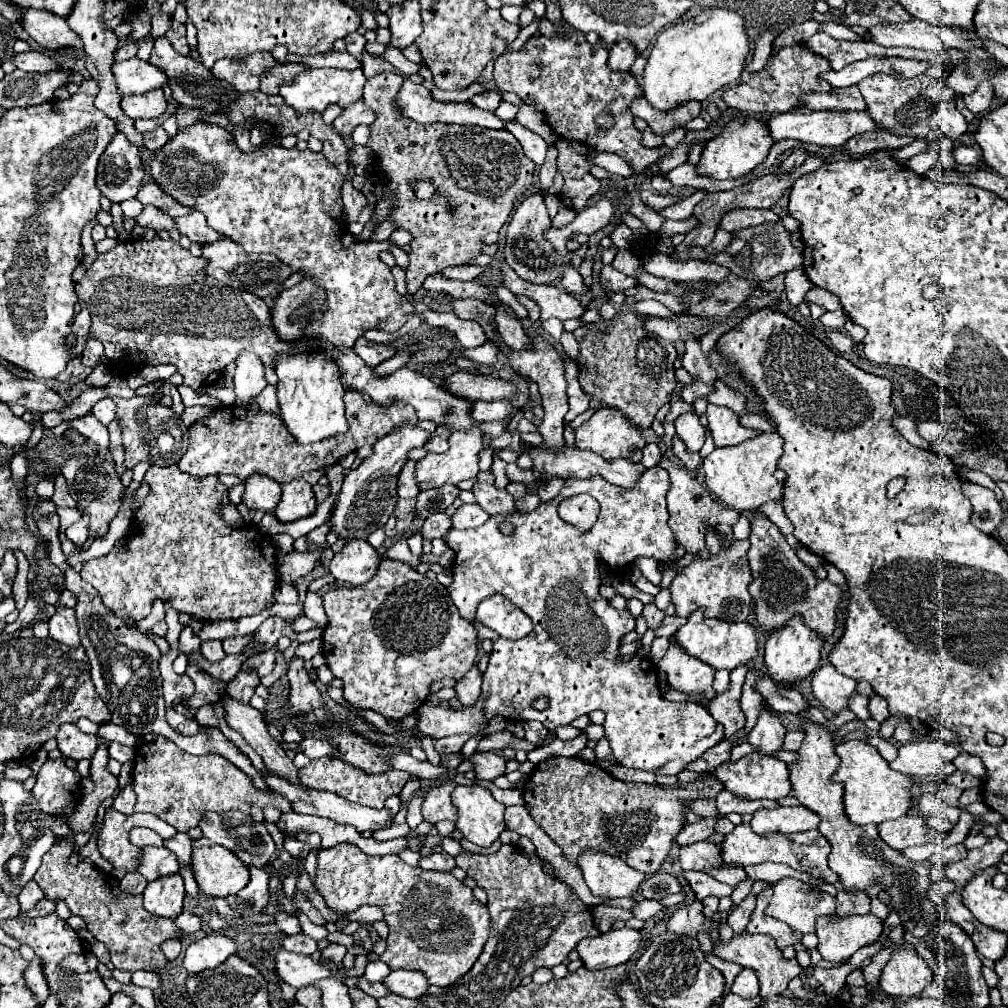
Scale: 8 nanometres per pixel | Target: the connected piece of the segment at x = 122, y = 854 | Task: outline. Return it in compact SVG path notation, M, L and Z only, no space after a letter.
M107 808L103 830L99 834L99 852L113 868L135 872L137 866L141 864L139 856L143 852L129 842L129 830L135 827L154 828L163 839L168 839L177 833L173 826L159 820L155 814L125 816L113 808Z

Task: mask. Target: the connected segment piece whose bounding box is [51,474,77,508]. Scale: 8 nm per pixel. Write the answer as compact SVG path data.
M57 474L57 478L55 478L55 492L53 492L51 500L57 506L63 506L63 508L75 508L77 506L77 502L69 494L69 488L67 488L67 482L65 482L63 474Z

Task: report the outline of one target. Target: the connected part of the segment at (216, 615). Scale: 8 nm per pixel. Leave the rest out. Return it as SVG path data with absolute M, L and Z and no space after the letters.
M151 466L145 474L151 486L149 496L137 510L141 520L141 532L131 534L127 546L113 550L107 556L89 560L83 564L81 578L89 582L101 594L103 604L119 618L131 616L143 620L151 612L155 598L171 600L177 612L187 612L203 622L235 620L241 616L259 614L269 602L273 602L273 590L279 582L275 570L275 550L271 537L261 533L255 526L229 528L217 514L219 504L227 504L227 486L219 484L215 476L191 476L173 466Z

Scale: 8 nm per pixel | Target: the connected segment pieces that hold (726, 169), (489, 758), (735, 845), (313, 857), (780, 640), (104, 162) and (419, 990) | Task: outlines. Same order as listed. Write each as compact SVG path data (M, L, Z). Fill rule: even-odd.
M743 116L743 118L731 120L729 124L723 126L721 134L717 134L715 138L711 138L705 144L701 162L697 164L697 174L711 176L717 180L739 178L743 174L747 174L749 170L753 170L755 166L759 166L767 158L773 144L775 142L769 136L769 128L767 128L765 120L755 118L755 116Z
M457 752L459 760L471 762L473 764L473 772L477 774L479 780L495 780L497 776L503 776L505 770L505 758L499 754L489 754L489 752L475 752L471 756L465 756L463 752Z
M739 824L731 834L725 836L721 846L723 846L723 862L729 866L747 868L747 866L763 864L763 862L781 862L781 864L787 864L787 866L791 866L799 872L805 872L813 878L819 878L827 884L837 882L837 874L831 872L827 866L827 856L831 852L829 842L817 832L817 829L799 832L799 834L772 834L767 838L761 838L753 830L749 830L747 824Z
M321 846L312 849L305 861L305 870L313 884L315 883L315 876L317 872L317 854L319 850L321 850Z
M795 616L785 628L775 630L765 642L765 666L769 678L781 688L797 688L797 684L807 678L821 662L823 640L809 630L799 616Z
M117 132L99 158L97 186L101 188L101 194L111 202L129 200L137 196L143 176L145 170L139 150Z
M395 970L387 976L387 980L383 980L383 984L387 984L393 994L405 998L421 998L429 988L427 976L419 970Z

